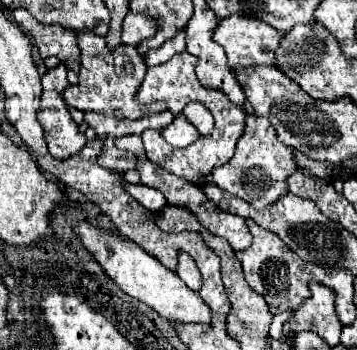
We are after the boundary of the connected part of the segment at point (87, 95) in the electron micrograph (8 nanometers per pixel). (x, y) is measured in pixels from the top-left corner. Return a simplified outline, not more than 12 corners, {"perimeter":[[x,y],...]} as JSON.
{"perimeter":[[79,33],[79,83],[63,91],[79,111],[139,119],[145,63],[133,45],[109,51]]}

